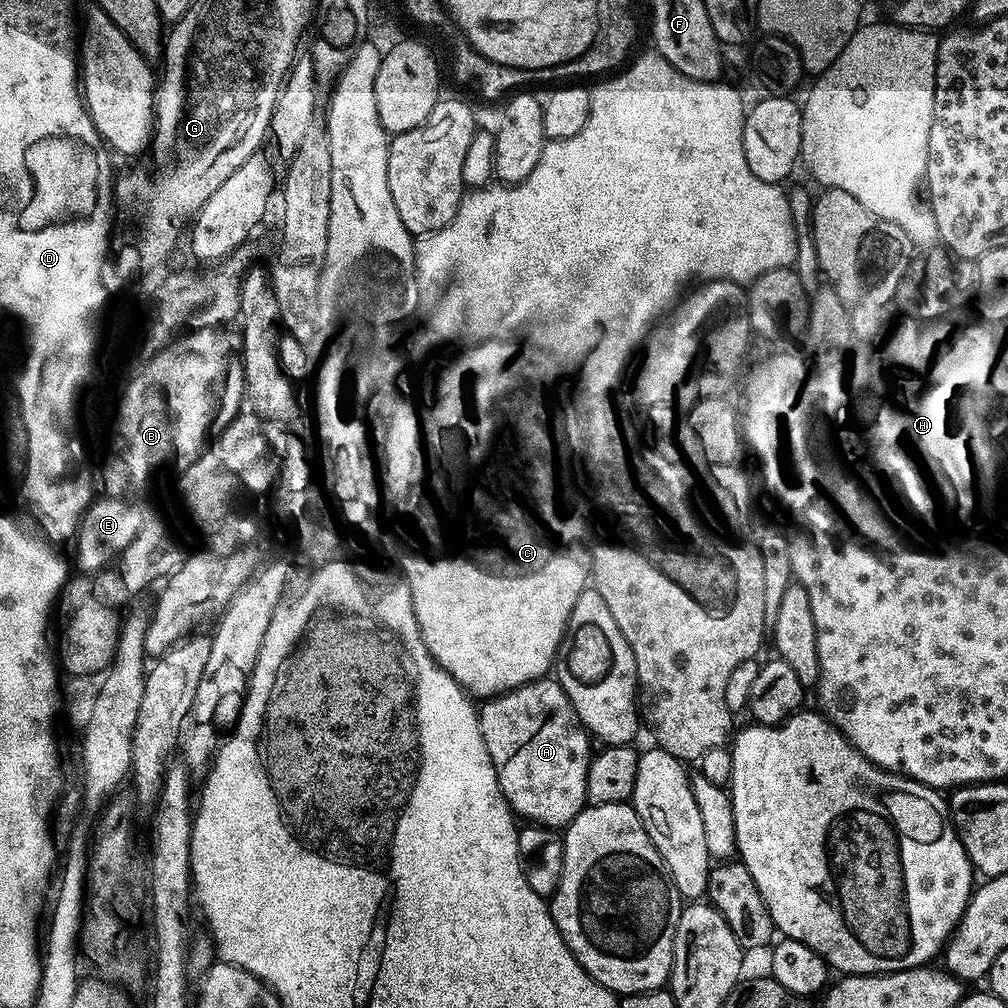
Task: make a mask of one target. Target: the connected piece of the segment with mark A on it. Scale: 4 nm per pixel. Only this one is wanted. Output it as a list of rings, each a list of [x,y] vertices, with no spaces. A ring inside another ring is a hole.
[[[541,678],[519,685],[511,692],[485,699],[479,705],[480,738],[486,742],[486,750],[496,766],[496,777],[509,809],[517,817],[525,816],[536,824],[545,824],[548,830],[563,830],[586,806],[586,774],[588,773],[589,733],[576,717],[568,695],[552,678]],[[504,720],[504,725],[499,724]]]

